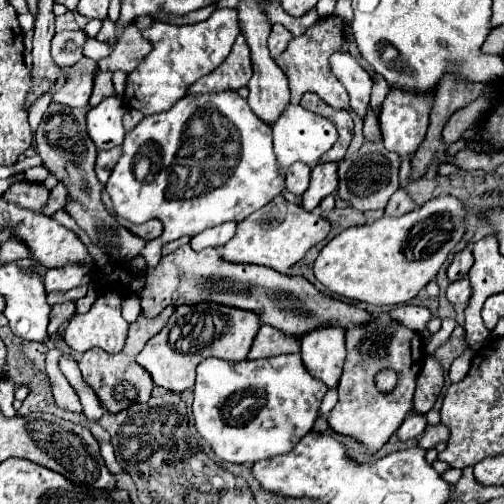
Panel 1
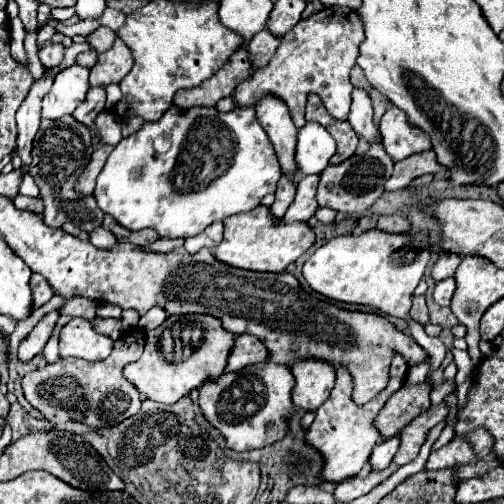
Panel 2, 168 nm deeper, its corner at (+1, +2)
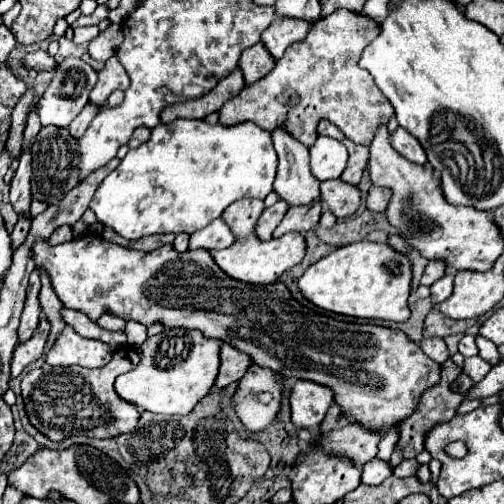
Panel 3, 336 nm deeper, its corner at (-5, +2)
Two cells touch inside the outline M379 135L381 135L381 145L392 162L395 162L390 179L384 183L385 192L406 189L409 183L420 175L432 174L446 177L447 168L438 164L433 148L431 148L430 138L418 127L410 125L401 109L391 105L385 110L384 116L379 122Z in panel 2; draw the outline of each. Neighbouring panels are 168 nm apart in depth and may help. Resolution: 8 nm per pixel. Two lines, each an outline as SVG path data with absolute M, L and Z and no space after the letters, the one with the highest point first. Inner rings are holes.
M394 105L389 106L379 122L379 135L381 145L392 159L392 162L400 162L411 155L429 151L430 138L421 129L410 125L408 119Z
M430 148L429 151L395 162L390 179L384 183L385 192L406 189L409 183L420 175L432 174L446 177L446 173L447 168L438 164L433 148Z

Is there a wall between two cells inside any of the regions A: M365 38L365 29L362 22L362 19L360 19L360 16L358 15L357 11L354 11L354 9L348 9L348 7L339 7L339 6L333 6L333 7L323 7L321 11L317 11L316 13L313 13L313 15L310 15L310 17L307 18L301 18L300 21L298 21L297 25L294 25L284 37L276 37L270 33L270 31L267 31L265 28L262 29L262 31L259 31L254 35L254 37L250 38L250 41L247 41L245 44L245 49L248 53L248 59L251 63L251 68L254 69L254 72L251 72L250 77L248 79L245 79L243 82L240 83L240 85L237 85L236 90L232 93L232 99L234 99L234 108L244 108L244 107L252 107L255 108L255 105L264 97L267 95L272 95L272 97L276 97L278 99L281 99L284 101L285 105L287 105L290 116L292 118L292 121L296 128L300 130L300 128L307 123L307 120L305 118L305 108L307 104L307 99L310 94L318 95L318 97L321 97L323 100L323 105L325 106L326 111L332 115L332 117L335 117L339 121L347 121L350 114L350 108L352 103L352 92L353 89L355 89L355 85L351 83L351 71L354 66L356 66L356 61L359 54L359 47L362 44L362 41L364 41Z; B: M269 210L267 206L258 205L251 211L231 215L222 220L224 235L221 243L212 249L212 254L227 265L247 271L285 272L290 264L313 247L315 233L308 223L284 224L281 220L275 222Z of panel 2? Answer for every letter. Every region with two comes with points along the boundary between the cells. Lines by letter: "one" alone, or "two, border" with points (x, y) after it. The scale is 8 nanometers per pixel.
A: two, border (281, 38), (267, 63), (254, 70)
B: one

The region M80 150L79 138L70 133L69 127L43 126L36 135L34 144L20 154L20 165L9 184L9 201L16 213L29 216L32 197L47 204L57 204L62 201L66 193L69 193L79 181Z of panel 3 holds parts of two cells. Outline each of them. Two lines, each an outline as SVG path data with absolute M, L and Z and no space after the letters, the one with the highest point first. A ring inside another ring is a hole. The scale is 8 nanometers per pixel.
M46 125L36 135L32 146L31 196L47 204L57 204L62 201L66 193L77 185L80 178L80 150L79 138L70 133L69 127Z
M32 146L20 154L18 169L9 184L9 201L17 214L29 216L31 204Z

